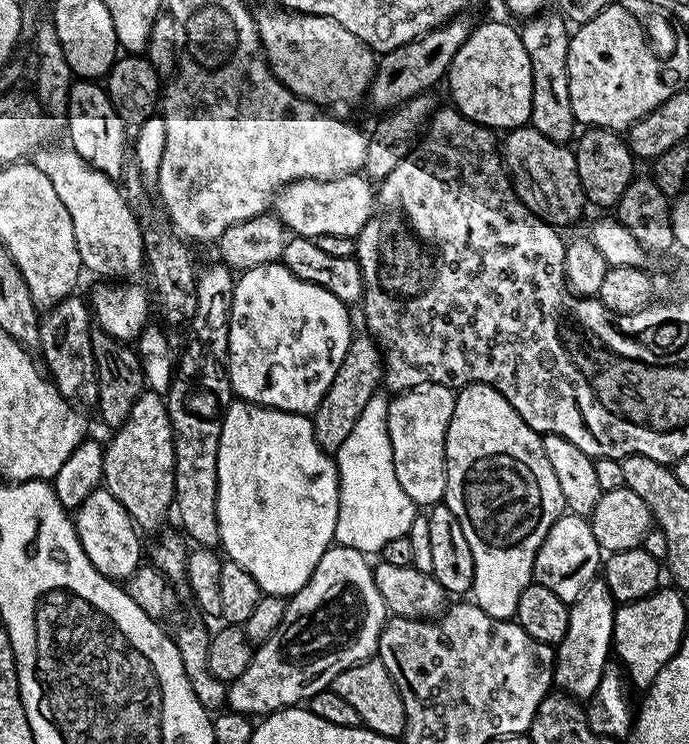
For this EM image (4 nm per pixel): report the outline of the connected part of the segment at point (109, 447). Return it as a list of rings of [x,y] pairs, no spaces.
[[[145,390],[134,402],[126,422],[111,435],[112,441],[107,441],[104,450],[103,487],[107,488],[110,494],[114,494],[118,502],[122,502],[126,514],[130,514],[130,518],[141,533],[159,533],[168,512],[170,516],[173,511],[176,499],[176,437],[165,397],[161,393]]]

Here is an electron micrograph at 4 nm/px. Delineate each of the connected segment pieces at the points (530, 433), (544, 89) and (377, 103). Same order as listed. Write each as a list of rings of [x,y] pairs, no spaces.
[[[467,384],[465,388],[456,392],[456,406],[446,438],[446,490],[442,503],[450,510],[454,510],[454,518],[458,518],[458,523],[462,526],[462,534],[466,534],[466,542],[470,542],[470,554],[474,554],[474,582],[470,593],[471,599],[479,608],[486,610],[486,614],[490,614],[490,618],[513,619],[518,610],[518,598],[522,598],[522,590],[526,590],[526,586],[533,583],[534,558],[538,554],[550,526],[559,516],[565,515],[566,505],[562,498],[562,490],[558,486],[558,477],[550,467],[550,461],[546,459],[541,433],[534,431],[517,414],[514,406],[510,406],[510,402],[506,402],[506,398],[502,398],[502,394],[498,394],[498,390],[494,390],[489,384]]]
[[[545,10],[540,15],[531,17],[525,24],[528,25],[525,28],[521,27],[519,34],[526,46],[526,54],[530,54],[532,63],[531,127],[536,128],[538,134],[546,134],[550,142],[558,142],[565,146],[571,145],[577,135],[578,125],[574,118],[574,110],[570,106],[569,25],[556,10]]]
[[[457,18],[448,21],[442,28],[435,28],[433,32],[411,40],[398,50],[383,53],[379,57],[370,89],[373,106],[391,110],[400,107],[407,100],[413,100],[415,96],[431,93],[432,87],[447,77],[448,67],[454,62],[454,54],[458,54],[462,42],[466,42],[469,31],[470,24],[467,24],[464,18]]]

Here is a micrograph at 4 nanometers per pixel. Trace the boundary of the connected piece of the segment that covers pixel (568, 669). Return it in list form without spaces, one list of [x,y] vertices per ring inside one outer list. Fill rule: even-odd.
[[[603,578],[589,582],[586,590],[578,594],[578,598],[569,607],[570,626],[566,630],[566,638],[554,648],[554,684],[561,693],[567,694],[577,701],[587,702],[592,699],[594,690],[598,690],[598,682],[602,682],[602,674],[610,663],[612,651],[612,635],[614,634],[614,614],[618,605],[612,597],[612,591]]]

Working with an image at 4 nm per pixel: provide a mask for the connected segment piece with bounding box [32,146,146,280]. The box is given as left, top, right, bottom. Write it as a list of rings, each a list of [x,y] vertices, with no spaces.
[[[42,147],[33,153],[32,163],[54,183],[58,198],[70,213],[81,265],[106,280],[135,277],[132,275],[143,269],[146,262],[144,239],[131,203],[121,187],[111,177],[94,170],[71,148],[54,152],[49,147]]]

